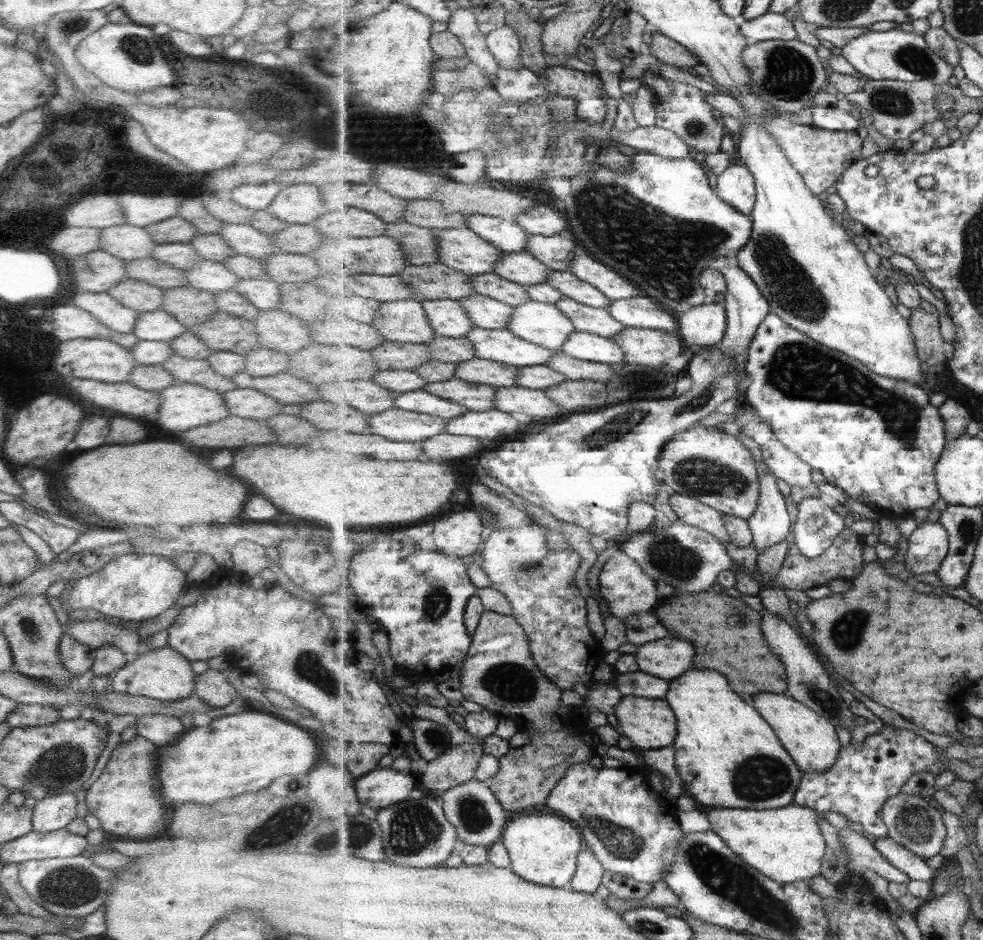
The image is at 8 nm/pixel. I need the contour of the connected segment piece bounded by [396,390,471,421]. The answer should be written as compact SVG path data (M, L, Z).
M425 390L398 393L396 407L401 410L433 415L447 421L463 416L467 411L471 411L466 406L440 396L435 396Z

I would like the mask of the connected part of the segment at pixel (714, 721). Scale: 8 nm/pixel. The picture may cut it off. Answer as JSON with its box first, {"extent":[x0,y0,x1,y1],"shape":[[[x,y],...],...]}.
{"extent":[665,670,804,810],"shape":[[[689,670],[669,681],[665,700],[678,720],[679,736],[674,744],[677,771],[688,796],[717,808],[767,810],[794,804],[804,772],[769,722],[737,694],[723,674]]]}

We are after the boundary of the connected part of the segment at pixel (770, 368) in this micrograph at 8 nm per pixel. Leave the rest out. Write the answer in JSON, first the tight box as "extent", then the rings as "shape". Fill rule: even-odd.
{"extent":[746,313,948,519],"shape":[[[770,313],[761,324],[747,354],[747,370],[751,372],[752,376],[751,384],[746,390],[747,404],[753,407],[764,421],[771,424],[773,432],[780,441],[785,443],[793,452],[796,452],[805,462],[809,463],[813,469],[816,469],[817,472],[827,478],[827,482],[841,488],[849,497],[868,504],[878,512],[879,516],[885,516],[889,519],[895,519],[898,514],[903,514],[903,512],[911,515],[912,512],[919,510],[919,508],[930,509],[932,506],[940,505],[942,494],[938,489],[935,468],[942,458],[942,452],[945,450],[948,440],[946,439],[945,421],[939,414],[939,407],[933,406],[929,402],[927,390],[923,390],[918,385],[909,384],[907,381],[892,379],[873,372],[865,363],[857,360],[854,356],[833,350],[806,336],[805,333],[799,332],[798,329],[792,328],[782,317],[775,313]]]}

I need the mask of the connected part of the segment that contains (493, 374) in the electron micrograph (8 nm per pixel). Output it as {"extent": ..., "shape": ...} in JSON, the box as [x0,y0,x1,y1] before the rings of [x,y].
{"extent":[454,357,518,389],"shape":[[[475,357],[458,363],[454,377],[470,383],[488,384],[498,389],[518,385],[518,372],[517,366]]]}

